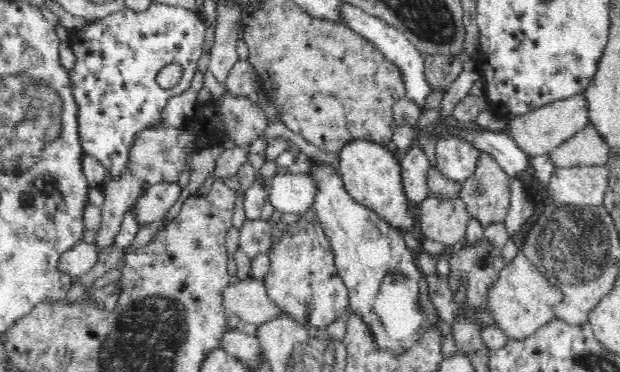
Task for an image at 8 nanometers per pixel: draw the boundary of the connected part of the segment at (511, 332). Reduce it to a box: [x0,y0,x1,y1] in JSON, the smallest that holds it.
[487,251,562,341]

